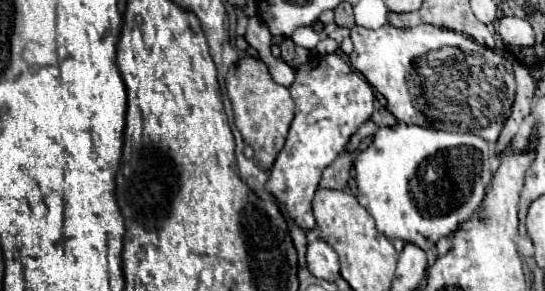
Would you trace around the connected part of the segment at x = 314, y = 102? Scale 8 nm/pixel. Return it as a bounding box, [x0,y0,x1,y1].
[264,53,374,231]

